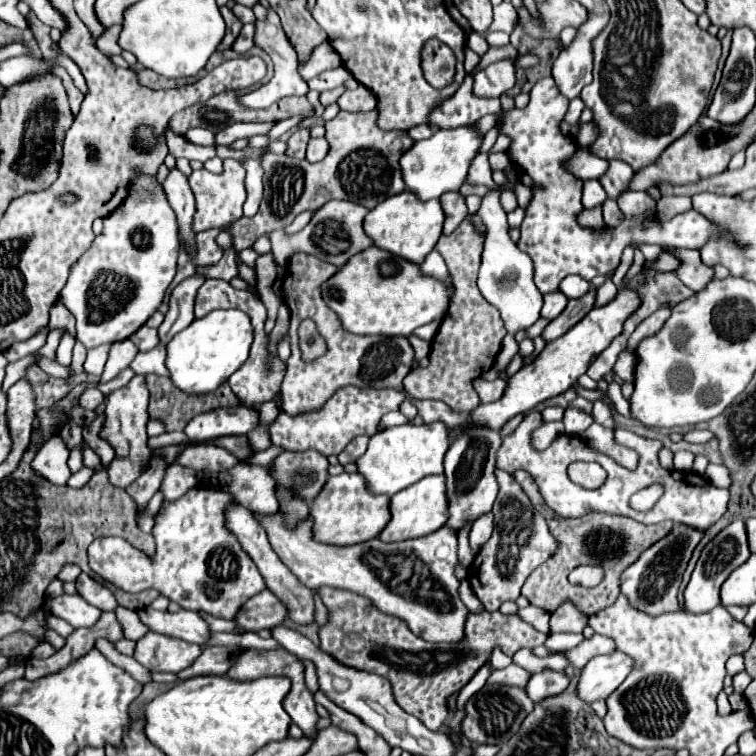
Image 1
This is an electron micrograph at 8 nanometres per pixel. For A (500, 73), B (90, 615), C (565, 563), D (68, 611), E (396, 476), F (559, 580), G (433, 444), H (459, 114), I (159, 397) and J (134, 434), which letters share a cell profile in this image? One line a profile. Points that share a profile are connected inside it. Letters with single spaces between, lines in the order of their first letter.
A
B D
C F
E G
H
I
J

